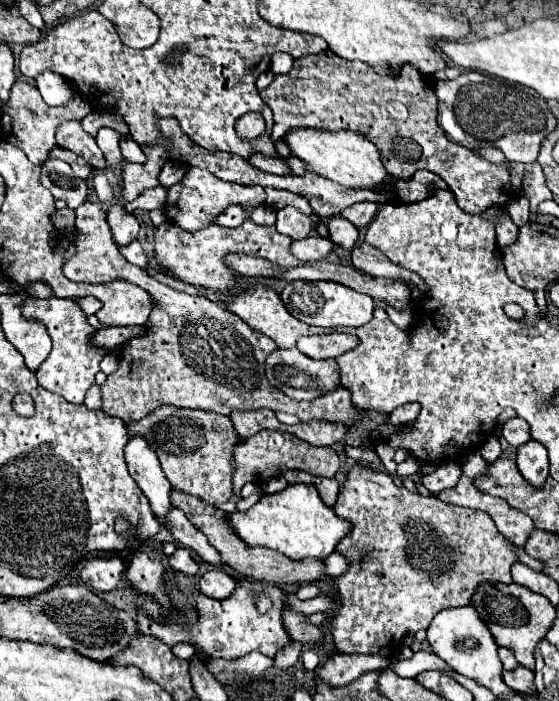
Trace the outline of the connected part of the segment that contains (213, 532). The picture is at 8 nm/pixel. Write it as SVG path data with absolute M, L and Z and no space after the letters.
M173 490L171 502L175 508L183 510L187 514L187 518L191 518L191 522L209 538L209 544L221 552L223 562L227 566L231 566L233 570L237 570L241 576L249 576L249 578L255 578L257 582L271 582L271 584L287 584L287 582L311 584L315 580L325 578L325 562L323 560L289 560L287 556L281 556L279 552L269 550L269 548L245 546L241 540L237 540L237 536L229 528L229 524L225 520L227 514L223 510L217 510L211 504L205 504L203 500L195 498L195 496L181 494L181 492Z

